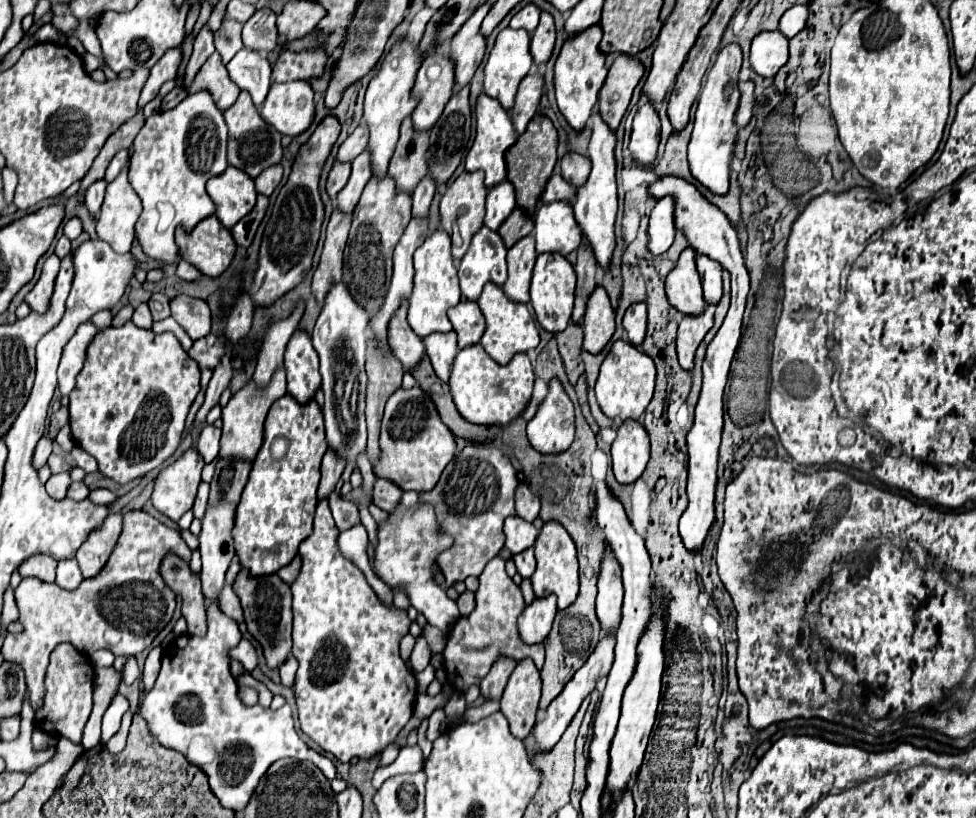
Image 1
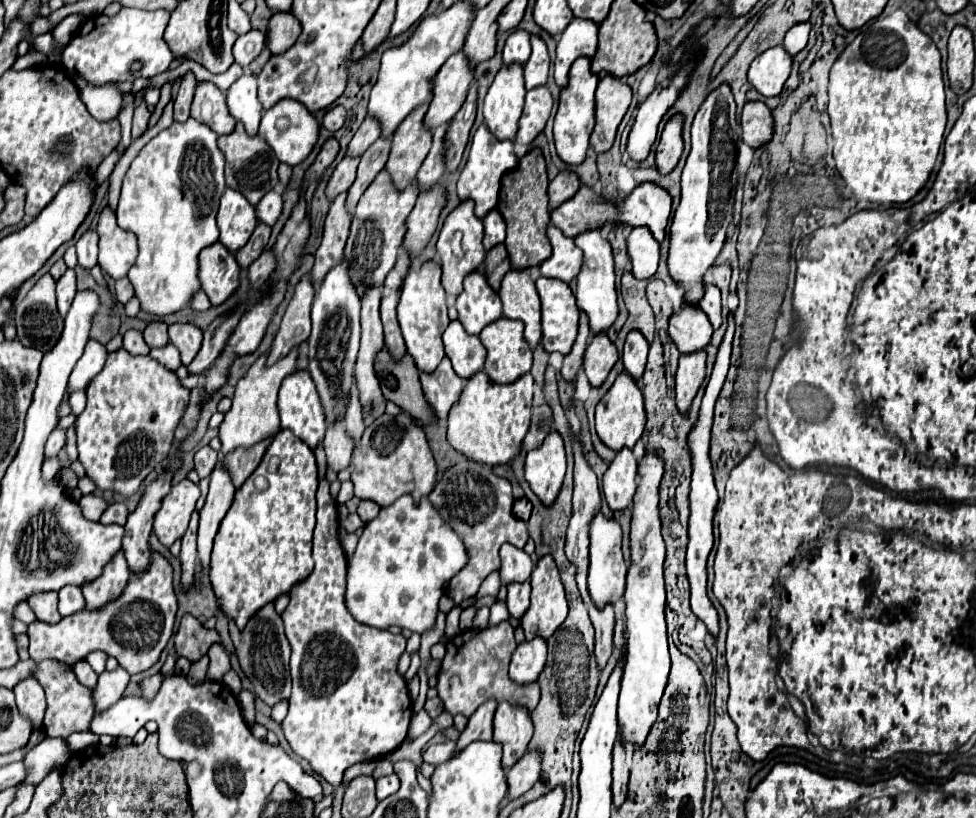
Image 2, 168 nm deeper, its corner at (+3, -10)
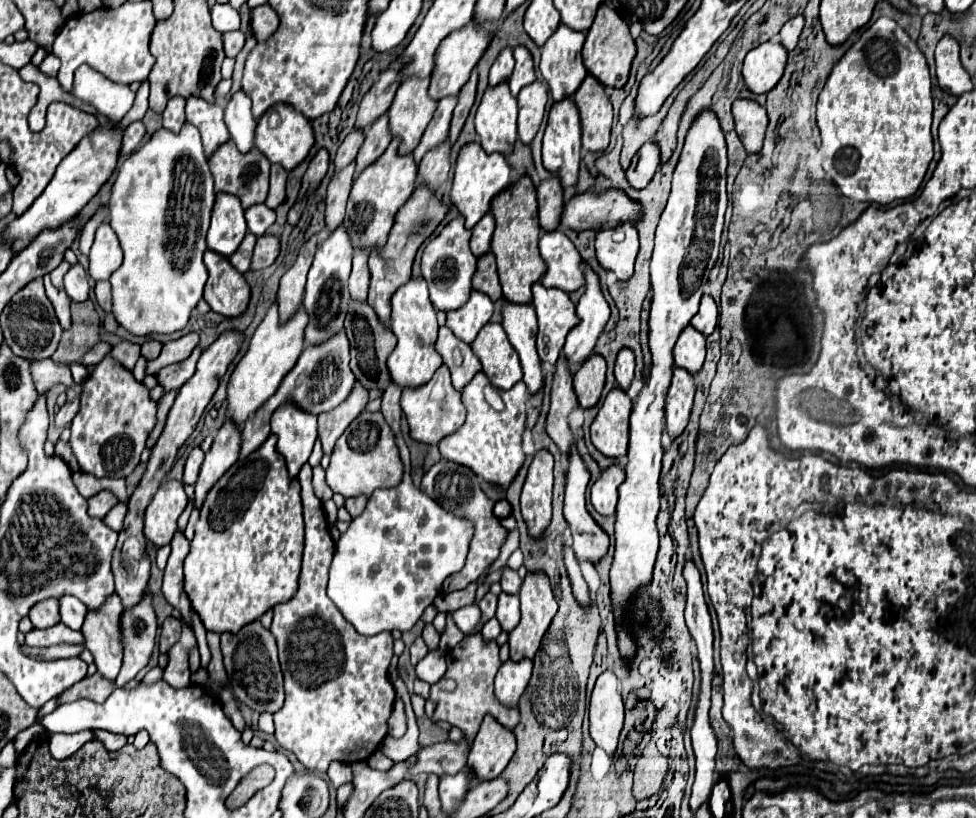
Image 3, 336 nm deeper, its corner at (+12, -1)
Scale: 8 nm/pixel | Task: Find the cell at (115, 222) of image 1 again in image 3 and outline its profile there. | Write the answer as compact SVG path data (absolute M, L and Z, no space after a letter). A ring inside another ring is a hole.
M101 223L95 233L95 243L89 253L89 275L95 281L109 279L117 267L121 267L123 251L119 247L117 235L107 223Z

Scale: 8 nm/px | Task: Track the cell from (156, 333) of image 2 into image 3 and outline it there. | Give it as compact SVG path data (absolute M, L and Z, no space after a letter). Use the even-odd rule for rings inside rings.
M147 341L147 343L141 347L141 355L143 355L147 361L157 359L159 353L161 353L161 343L159 343L159 341Z

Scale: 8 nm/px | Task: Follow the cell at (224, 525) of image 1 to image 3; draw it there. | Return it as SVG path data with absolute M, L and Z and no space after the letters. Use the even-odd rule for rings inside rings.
M229 419L219 429L209 453L205 455L205 461L201 465L199 479L195 483L195 503L201 507L205 495L213 487L213 483L239 459L241 451L241 429L237 423L229 423Z

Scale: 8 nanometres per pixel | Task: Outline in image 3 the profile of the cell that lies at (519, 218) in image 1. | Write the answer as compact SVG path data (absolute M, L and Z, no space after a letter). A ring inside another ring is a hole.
M493 253L483 255L477 261L477 271L473 277L473 289L477 291L485 291L485 295L491 301L501 299L501 285L499 285L499 277L497 277L497 265L495 265L495 257Z

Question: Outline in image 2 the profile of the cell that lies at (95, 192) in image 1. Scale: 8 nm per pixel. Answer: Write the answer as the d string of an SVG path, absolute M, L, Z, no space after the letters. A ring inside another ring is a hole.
M96 230L84 232L82 238L76 242L76 252L78 252L78 264L90 270L96 264L98 256L98 232Z

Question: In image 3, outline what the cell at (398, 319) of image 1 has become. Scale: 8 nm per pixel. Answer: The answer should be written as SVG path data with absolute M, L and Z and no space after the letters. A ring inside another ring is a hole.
M415 187L413 195L409 197L409 201L405 203L405 207L401 207L401 211L397 213L395 225L389 233L389 239L385 243L385 247L369 251L369 269L371 269L371 285L369 285L369 305L377 311L379 321L383 325L389 325L389 317L391 317L391 303L389 299L393 297L393 291L397 291L397 287L401 287L403 283L407 283L411 279L411 265L415 259L417 249L421 247L421 243L433 235L433 231L439 227L439 223L445 219L445 215L449 213L449 207L443 205L441 195L437 191L425 191L425 187Z

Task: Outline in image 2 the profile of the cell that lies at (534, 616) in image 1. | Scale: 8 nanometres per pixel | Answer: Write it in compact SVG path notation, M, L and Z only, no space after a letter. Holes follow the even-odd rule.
M536 636L516 646L510 662L510 678L518 684L534 682L540 676L546 662L546 640Z

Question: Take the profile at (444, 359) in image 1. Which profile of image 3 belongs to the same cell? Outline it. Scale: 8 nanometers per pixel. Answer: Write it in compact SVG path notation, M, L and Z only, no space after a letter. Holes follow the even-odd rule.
M441 365L433 379L417 389L405 389L401 395L401 409L405 413L405 419L409 423L409 435L417 443L425 445L439 445L445 435L451 435L451 431L457 431L461 423L465 423L465 405L461 403L461 393L451 385L449 369Z

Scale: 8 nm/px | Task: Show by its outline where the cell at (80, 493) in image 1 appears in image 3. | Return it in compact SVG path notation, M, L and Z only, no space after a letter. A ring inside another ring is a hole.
M101 491L89 499L89 515L97 519L105 519L105 515L119 503L119 499L111 491Z

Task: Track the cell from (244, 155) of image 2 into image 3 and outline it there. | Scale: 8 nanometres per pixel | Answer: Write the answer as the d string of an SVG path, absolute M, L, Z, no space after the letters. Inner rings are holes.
M233 141L225 143L209 159L211 175L215 179L215 193L231 193L231 195L237 195L243 209L249 209L249 207L253 207L257 203L265 203L267 191L269 191L269 165L271 163L265 159L265 155L259 149L253 149L251 153L243 155L243 153L237 151L237 147L235 147Z

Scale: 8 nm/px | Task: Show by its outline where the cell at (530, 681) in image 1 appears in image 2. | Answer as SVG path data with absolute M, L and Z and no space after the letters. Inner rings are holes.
M502 702L498 706L494 716L494 740L504 746L504 768L510 768L516 760L524 756L532 738L532 730L534 726L528 708L510 702Z

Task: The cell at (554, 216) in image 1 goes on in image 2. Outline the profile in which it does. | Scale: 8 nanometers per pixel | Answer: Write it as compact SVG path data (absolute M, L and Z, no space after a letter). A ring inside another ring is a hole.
M548 224L546 236L552 244L552 256L538 266L540 274L546 278L558 278L570 282L580 272L582 250L574 244L574 238L562 234L560 228L554 228L554 224Z

